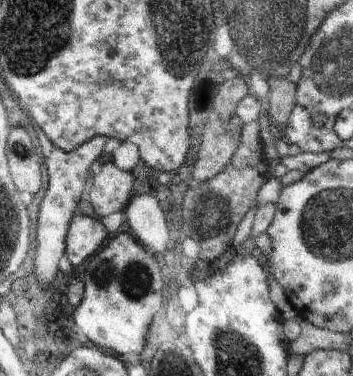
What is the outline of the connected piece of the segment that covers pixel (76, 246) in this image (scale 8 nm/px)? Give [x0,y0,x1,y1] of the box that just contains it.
[65,215,108,266]

